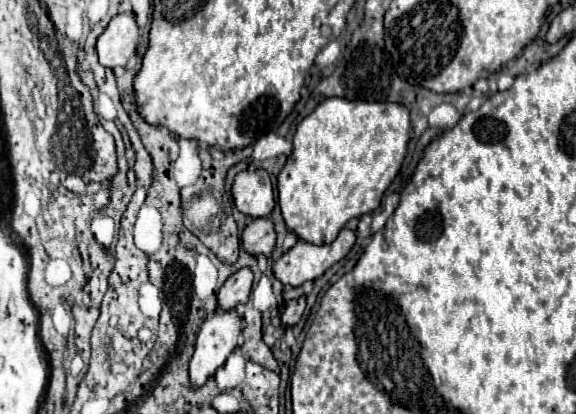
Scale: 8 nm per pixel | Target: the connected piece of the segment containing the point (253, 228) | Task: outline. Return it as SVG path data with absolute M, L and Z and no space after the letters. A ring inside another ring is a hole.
M257 218L251 224L247 224L241 236L241 244L245 252L249 252L251 256L257 256L257 254L271 256L275 248L275 228L271 218Z

